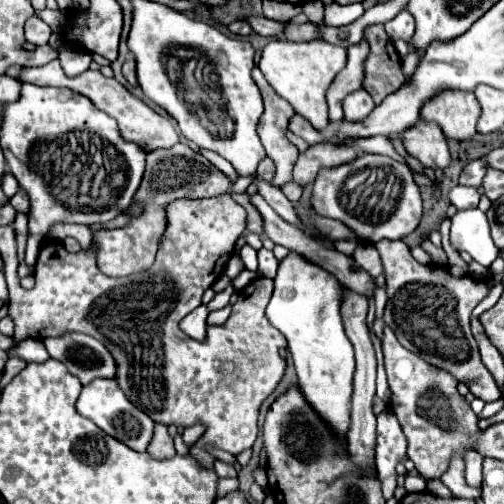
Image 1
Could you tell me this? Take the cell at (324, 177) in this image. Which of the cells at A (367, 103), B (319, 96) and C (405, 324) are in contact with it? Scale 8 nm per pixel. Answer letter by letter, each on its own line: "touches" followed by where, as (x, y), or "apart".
A: apart
B: apart
C: touches (389, 239)

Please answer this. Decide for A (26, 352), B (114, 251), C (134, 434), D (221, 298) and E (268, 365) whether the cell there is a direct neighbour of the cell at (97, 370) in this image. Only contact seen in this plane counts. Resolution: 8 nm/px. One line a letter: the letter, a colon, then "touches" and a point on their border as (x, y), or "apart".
A: touches (46, 349)
B: apart
C: touches (98, 378)
D: apart
E: touches (93, 337)

